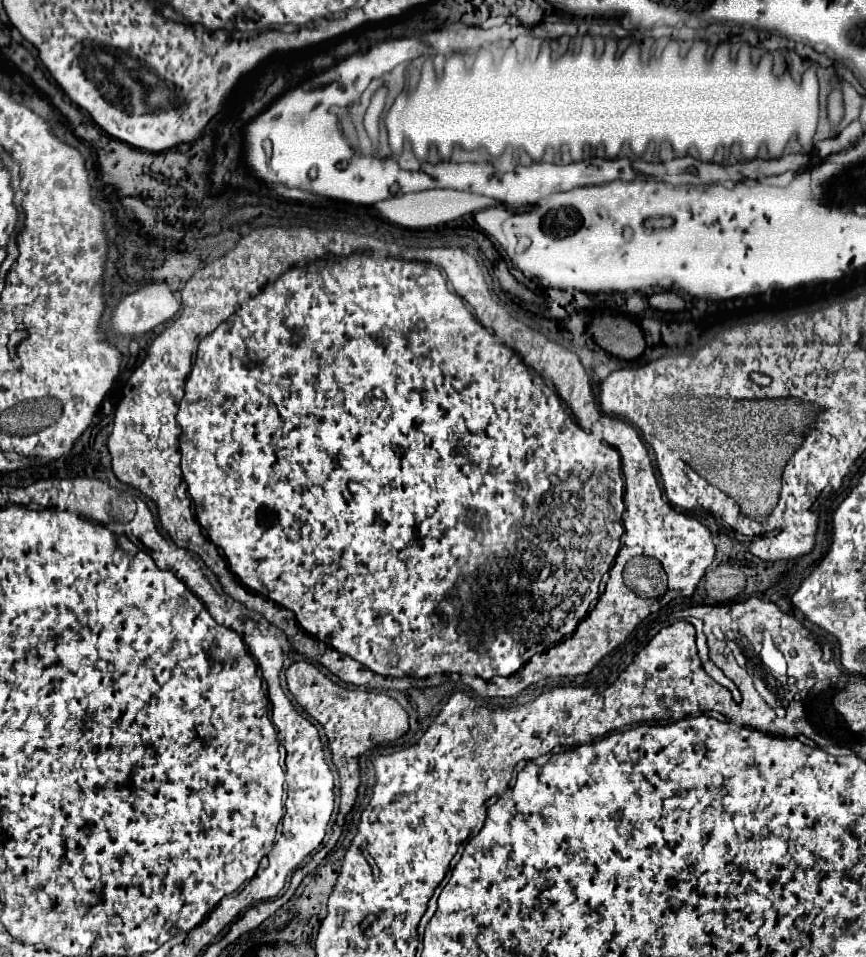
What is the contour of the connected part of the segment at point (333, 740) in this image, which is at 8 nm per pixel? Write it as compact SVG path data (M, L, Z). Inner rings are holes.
M307 661L293 663L285 671L285 675L287 675L289 693L315 721L319 721L323 725L327 739L329 739L333 763L341 777L341 807L339 807L339 815L337 815L329 840L338 840L342 834L345 817L353 808L357 797L359 771L357 771L355 757L359 757L361 753L365 753L367 749L371 749L375 745L399 739L403 733L407 733L409 719L407 719L407 713L403 711L403 707L389 695L361 691L361 689L349 691L345 687L339 687L329 677L325 677L313 663L307 663ZM375 703L379 703L379 709L375 707Z

